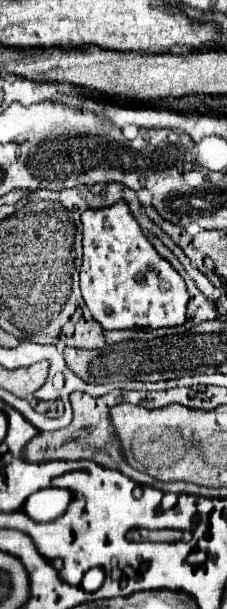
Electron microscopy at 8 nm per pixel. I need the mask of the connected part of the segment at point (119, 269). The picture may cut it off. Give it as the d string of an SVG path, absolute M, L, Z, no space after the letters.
M119 200L105 208L87 208L81 214L83 224L83 266L81 266L81 294L93 318L103 330L129 330L129 328L165 328L185 322L187 288L177 270L157 254L153 244L145 238L141 226L133 218L127 202Z

